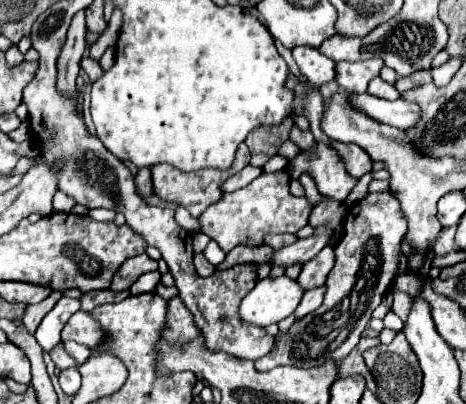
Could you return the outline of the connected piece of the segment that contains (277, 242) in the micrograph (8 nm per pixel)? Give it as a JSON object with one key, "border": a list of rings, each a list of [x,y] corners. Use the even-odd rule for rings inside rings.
{"border":[[[290,234],[290,236],[266,236],[266,238],[264,238],[264,244],[272,246],[274,250],[278,250],[278,248],[282,248],[282,246],[294,244],[296,240],[298,240],[296,234]]]}

